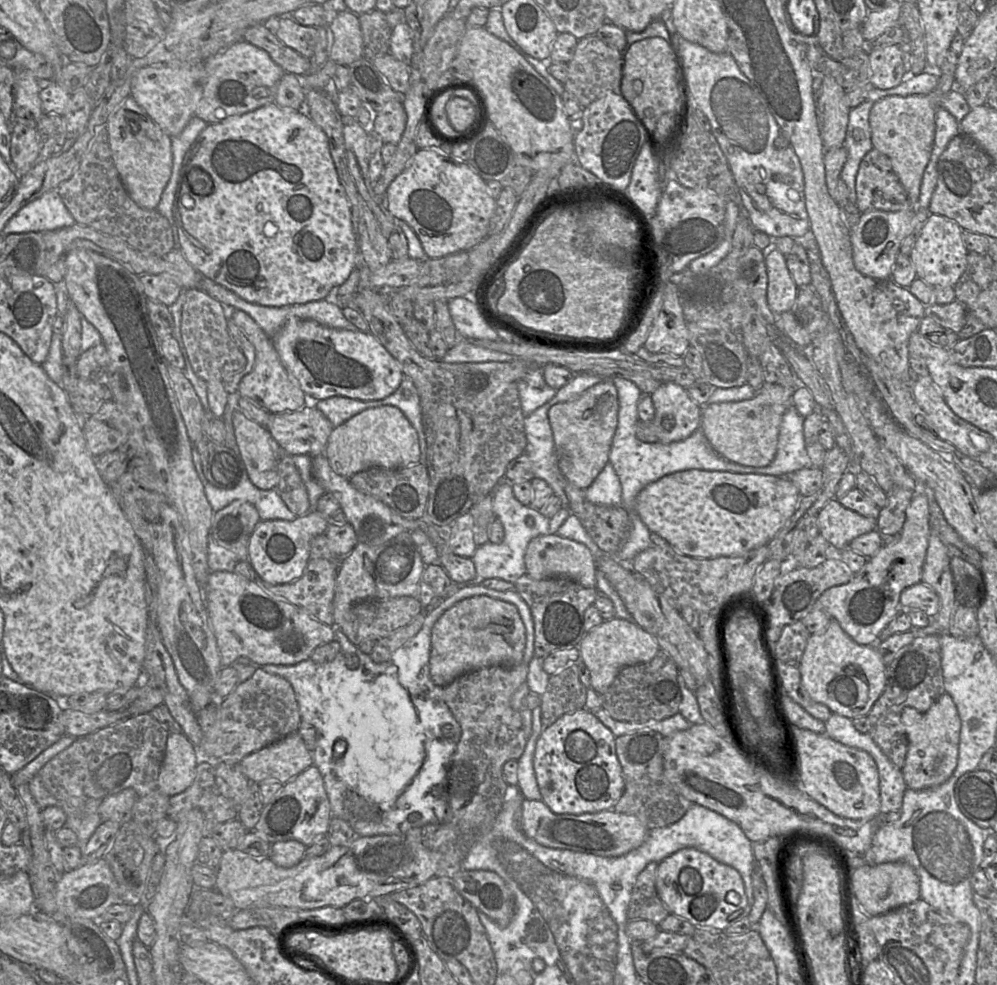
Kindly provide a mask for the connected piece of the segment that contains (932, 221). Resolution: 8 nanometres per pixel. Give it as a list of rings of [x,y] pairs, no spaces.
[[[931,214],[909,254],[917,277],[932,287],[954,287],[967,267],[967,250],[960,226],[940,215]]]

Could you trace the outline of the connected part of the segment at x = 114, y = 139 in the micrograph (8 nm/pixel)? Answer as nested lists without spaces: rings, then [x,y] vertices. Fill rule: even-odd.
[[[131,96],[125,99],[110,114],[107,130],[112,159],[130,198],[144,209],[156,210],[172,173],[173,154],[171,137],[163,132]]]

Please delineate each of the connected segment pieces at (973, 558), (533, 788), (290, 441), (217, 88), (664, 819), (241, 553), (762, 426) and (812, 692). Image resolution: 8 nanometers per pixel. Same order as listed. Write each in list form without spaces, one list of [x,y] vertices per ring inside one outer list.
[[[925,488],[929,501],[929,516],[932,532],[941,540],[950,557],[960,557],[980,568],[981,553],[966,544],[957,531],[947,522],[936,502],[932,490]]]
[[[540,706],[532,709],[532,733],[527,739],[525,750],[518,762],[518,783],[517,788],[521,795],[527,800],[540,801],[541,794],[537,785],[535,772],[533,768],[533,756],[536,742],[543,731],[541,724]]]
[[[303,407],[272,414],[266,428],[284,452],[315,457],[324,454],[334,425],[317,408]]]
[[[244,40],[209,57],[202,66],[202,97],[196,107],[195,117],[208,124],[222,122],[231,116],[274,103],[277,84],[285,74],[265,50]]]
[[[636,731],[615,738],[617,758],[621,765],[624,791],[613,811],[636,816],[648,829],[662,828],[680,820],[693,804],[667,781],[663,756],[667,737],[654,731]]]
[[[235,500],[213,513],[209,537],[217,545],[234,553],[239,560],[248,561],[249,539],[259,521],[261,521],[261,519],[258,511],[252,504]]]
[[[764,383],[748,400],[721,402],[702,407],[699,429],[714,450],[729,461],[751,467],[769,465],[777,450],[780,424],[785,411],[791,406],[795,389]]]
[[[835,620],[824,632],[809,637],[799,670],[801,683],[811,699],[850,719],[868,715],[886,682],[886,664],[876,647],[856,643]]]

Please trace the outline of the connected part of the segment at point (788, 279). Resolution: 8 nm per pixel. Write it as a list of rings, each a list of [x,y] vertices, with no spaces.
[[[775,248],[765,255],[768,275],[767,303],[773,314],[791,310],[799,287],[793,280],[786,263],[786,256]]]

